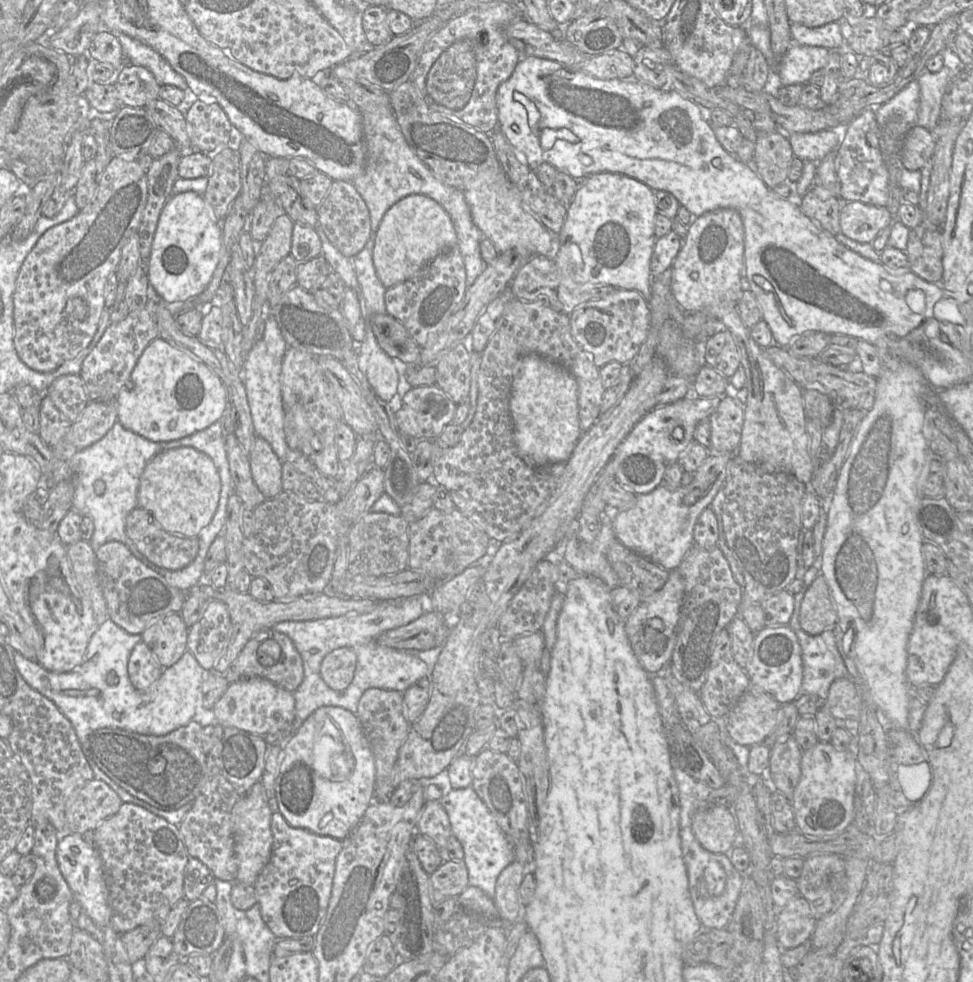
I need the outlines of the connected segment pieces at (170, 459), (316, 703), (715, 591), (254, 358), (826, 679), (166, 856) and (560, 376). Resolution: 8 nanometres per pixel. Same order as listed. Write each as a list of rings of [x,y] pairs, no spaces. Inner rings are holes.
[[[179,447],[157,453],[145,466],[138,488],[138,507],[149,511],[168,533],[197,537],[212,520],[221,491],[218,471],[203,452]]]
[[[422,593],[379,601],[376,608],[364,614],[347,614],[306,621],[282,621],[275,624],[274,630],[287,635],[293,641],[303,663],[303,680],[293,692],[295,699],[293,732],[296,732],[306,718],[322,706],[341,707],[357,715],[359,700],[367,689],[382,688],[403,693],[420,678],[430,676],[427,664],[418,657],[418,650],[398,650],[377,642],[378,637],[385,631],[407,625],[430,611],[433,611],[430,594]],[[341,647],[349,647],[355,652],[357,664],[350,685],[343,691],[336,691],[322,679],[320,666],[329,652]]]
[[[693,544],[677,569],[684,579],[684,597],[670,667],[673,675],[680,682],[698,692],[707,678],[717,635],[726,628],[733,617],[738,615],[743,588],[735,580],[728,560],[718,547],[705,549]]]
[[[272,315],[268,317],[265,330],[248,355],[241,370],[241,381],[244,384],[256,436],[266,440],[274,453],[284,463],[289,446],[284,433],[284,410],[281,394],[281,370],[285,351],[288,346]]]
[[[814,565],[808,568],[807,572],[804,574],[804,587],[799,593],[794,595],[794,610],[788,626],[795,632],[801,646],[803,663],[803,677],[801,684],[802,692],[815,694],[827,700],[829,688],[832,682],[839,678],[848,677],[844,660],[838,650],[838,647],[836,646],[834,631],[832,629],[828,629],[820,635],[813,636],[806,633],[801,628],[799,621],[799,612],[802,599],[819,574],[820,570]]]
[[[123,803],[116,814],[94,830],[94,845],[103,863],[112,928],[122,934],[150,921],[158,921],[162,925],[175,904],[184,898],[184,869],[189,854],[179,826],[136,804]]]
[[[536,354],[521,359],[511,386],[510,413],[514,439],[526,463],[541,466],[566,462],[582,435],[578,412],[578,385],[567,369]]]

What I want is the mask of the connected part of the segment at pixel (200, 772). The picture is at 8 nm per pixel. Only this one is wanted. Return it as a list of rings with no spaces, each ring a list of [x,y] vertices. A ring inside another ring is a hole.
[[[196,720],[162,736],[143,735],[120,728],[101,728],[93,731],[81,746],[87,760],[94,761],[128,793],[160,810],[173,811],[194,802],[207,781],[207,754],[202,748],[202,730],[203,726]]]

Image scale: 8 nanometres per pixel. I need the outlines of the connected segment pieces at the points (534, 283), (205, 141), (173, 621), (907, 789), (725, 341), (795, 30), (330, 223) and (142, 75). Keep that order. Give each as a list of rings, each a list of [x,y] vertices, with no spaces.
[[[535,255],[531,257],[516,273],[509,284],[514,298],[520,300],[549,299],[550,307],[558,312],[570,314],[580,304],[590,300],[598,300],[611,294],[616,288],[608,284],[579,284],[568,276],[563,276],[555,259]]]
[[[196,100],[185,114],[185,119],[191,146],[202,153],[215,153],[227,146],[231,128],[237,130],[217,102]]]
[[[169,613],[153,621],[141,634],[144,642],[151,650],[163,668],[175,664],[187,650],[189,627],[183,621],[180,613]]]
[[[927,762],[898,767],[897,777],[905,797],[918,802],[930,786],[931,772]]]
[[[728,330],[720,331],[704,341],[705,363],[727,378],[740,366],[740,352]]]
[[[836,22],[827,23],[820,27],[806,27],[798,23],[791,23],[790,30],[792,42],[797,44],[837,50],[840,55],[853,52],[847,47],[840,26]]]
[[[333,180],[330,189],[316,207],[317,224],[329,242],[344,256],[353,257],[366,244],[371,231],[368,208],[349,181]]]
[[[129,63],[117,71],[113,84],[123,106],[143,107],[152,100],[160,99],[160,85],[147,68]]]

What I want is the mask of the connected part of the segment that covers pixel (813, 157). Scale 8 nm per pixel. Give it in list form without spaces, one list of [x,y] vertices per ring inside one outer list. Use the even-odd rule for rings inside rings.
[[[847,123],[831,129],[811,133],[795,133],[788,136],[795,158],[820,162],[828,154],[837,152],[845,139]]]

